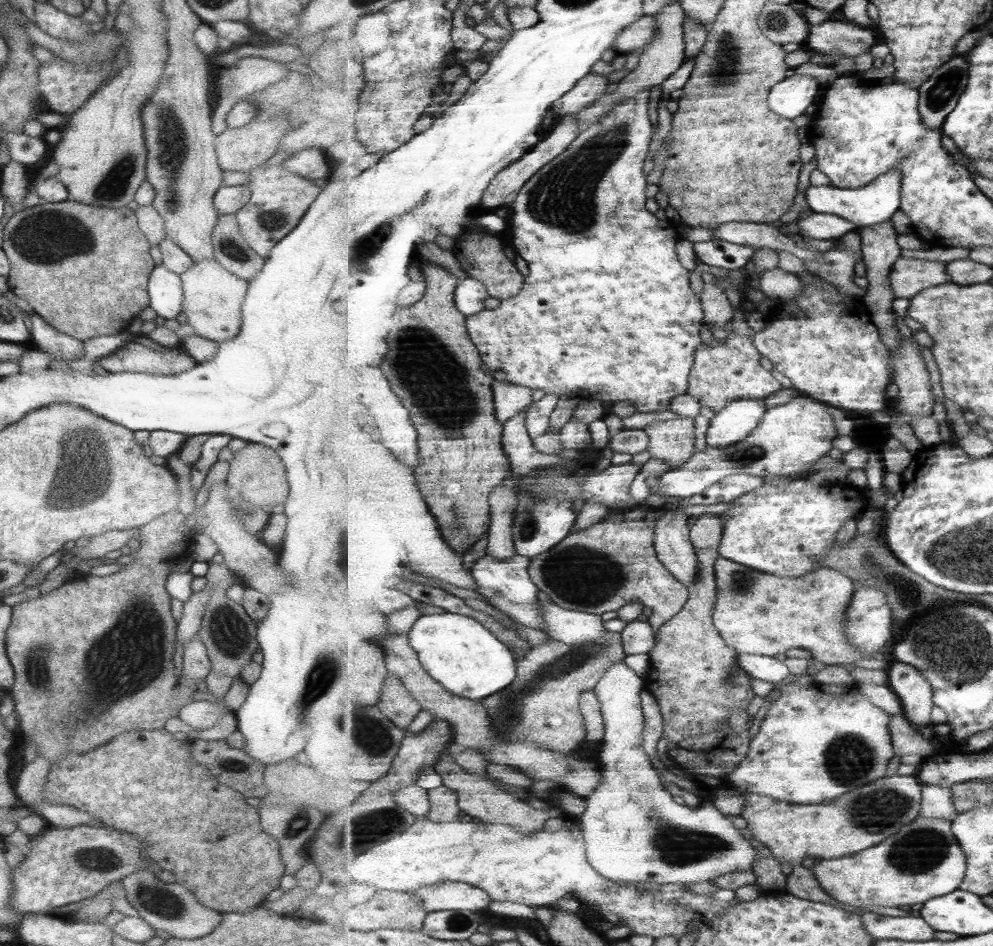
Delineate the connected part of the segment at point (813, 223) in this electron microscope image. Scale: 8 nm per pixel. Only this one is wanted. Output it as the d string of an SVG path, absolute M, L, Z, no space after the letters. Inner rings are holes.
M816 213L797 222L801 228L800 236L824 239L840 238L846 236L848 232L858 230L855 222L832 213Z

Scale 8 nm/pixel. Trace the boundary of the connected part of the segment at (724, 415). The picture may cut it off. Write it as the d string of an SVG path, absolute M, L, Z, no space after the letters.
M738 399L720 411L710 422L706 439L710 447L726 448L746 440L767 415L764 399Z

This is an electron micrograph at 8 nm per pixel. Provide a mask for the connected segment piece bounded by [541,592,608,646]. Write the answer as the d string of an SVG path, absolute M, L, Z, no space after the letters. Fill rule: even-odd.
M544 592L541 608L550 629L551 640L558 639L560 642L578 646L597 642L604 634L608 635L608 628L604 629L604 618L601 615L564 608L546 598Z

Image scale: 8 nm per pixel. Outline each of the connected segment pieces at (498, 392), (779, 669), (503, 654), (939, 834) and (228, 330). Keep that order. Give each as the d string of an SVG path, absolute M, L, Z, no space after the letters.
M504 381L495 382L495 395L497 402L497 415L501 423L508 422L530 407L534 401L534 389L526 385L509 383Z
M757 654L740 655L739 665L746 672L749 672L752 677L771 682L772 684L786 680L792 673L785 661L771 656Z
M444 612L423 615L409 635L424 668L450 693L482 701L506 691L519 678L519 660L506 642L475 617Z
M921 816L912 825L905 827L903 831L892 836L886 842L860 851L858 854L850 855L841 859L818 860L814 871L822 886L843 904L857 911L865 912L866 908L872 906L896 906L912 904L926 904L933 898L952 894L960 888L968 872L967 852L955 836L954 820L949 816L945 818L928 818Z
M215 259L197 260L180 276L184 289L183 312L187 323L194 327L195 333L216 342L238 336L243 323L241 308L247 295L248 281L234 276Z

